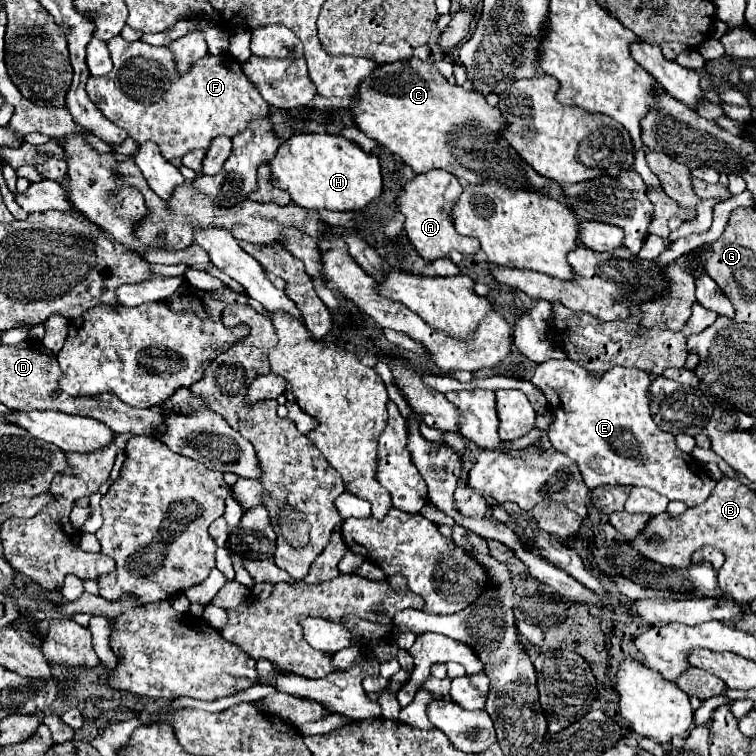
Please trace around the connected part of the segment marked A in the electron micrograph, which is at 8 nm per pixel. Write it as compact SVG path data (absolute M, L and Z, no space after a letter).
M431 170L427 174L417 174L413 180L405 184L405 192L399 196L397 204L399 210L405 214L405 230L419 254L425 260L437 260L437 258L447 258L451 250L457 250L461 254L477 254L481 250L479 240L461 236L455 230L455 224L451 220L451 210L457 204L459 196L463 192L463 186L453 174L447 174L445 170Z

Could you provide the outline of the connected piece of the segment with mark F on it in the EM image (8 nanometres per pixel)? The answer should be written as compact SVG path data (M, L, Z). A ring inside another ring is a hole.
M113 36L107 42L107 46L111 52L113 70L111 74L101 78L93 78L93 76L89 78L87 82L89 98L95 102L95 106L99 106L99 110L113 124L123 128L139 144L147 140L159 142L163 156L167 160L181 158L187 152L193 152L197 148L207 148L211 140L221 134L235 136L243 132L253 120L265 118L269 114L269 104L263 102L263 96L259 94L257 86L243 74L241 64L231 54L219 54L219 56L207 54L195 64L195 70L191 70L191 74L185 74L183 78L175 78L169 48L155 48L141 40L125 42L121 36Z

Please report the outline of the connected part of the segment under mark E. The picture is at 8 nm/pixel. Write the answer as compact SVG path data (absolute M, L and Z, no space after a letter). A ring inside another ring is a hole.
M547 360L543 364L537 364L531 382L547 396L547 402L555 416L555 422L547 430L547 436L553 448L569 456L571 460L575 460L585 484L591 490L605 484L645 486L645 488L657 490L669 500L683 500L687 506L697 506L705 502L711 490L715 488L717 480L711 480L711 478L703 480L701 474L697 472L697 466L691 462L693 458L677 448L675 436L669 432L663 432L653 422L653 416L649 410L651 376L647 372L639 368L615 366L599 376L573 360Z

